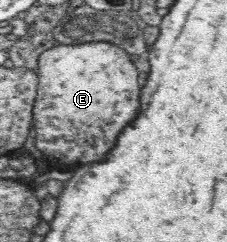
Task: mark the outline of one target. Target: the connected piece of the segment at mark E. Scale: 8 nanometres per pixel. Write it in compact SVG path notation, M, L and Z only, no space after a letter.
M110 42L63 45L43 50L38 59L38 90L33 105L35 147L61 171L101 162L119 133L139 115L139 73L129 55Z

